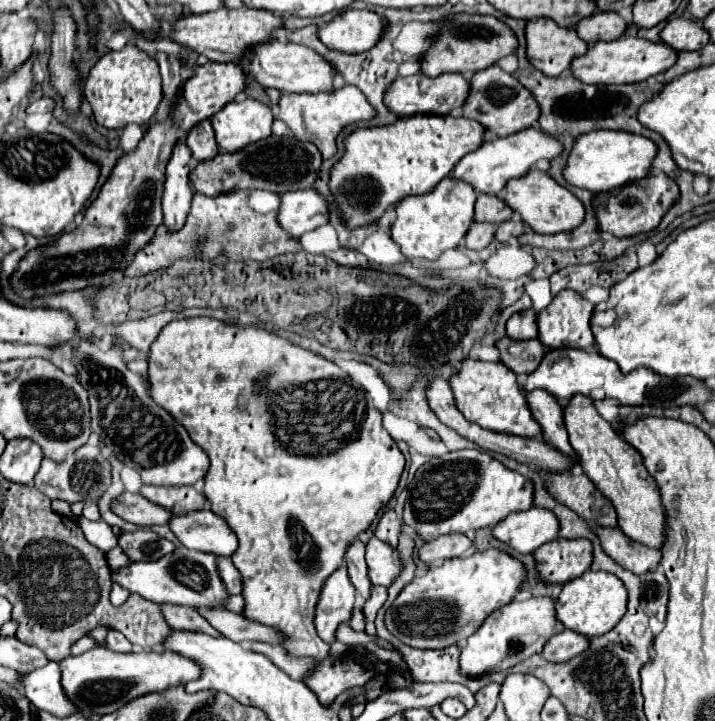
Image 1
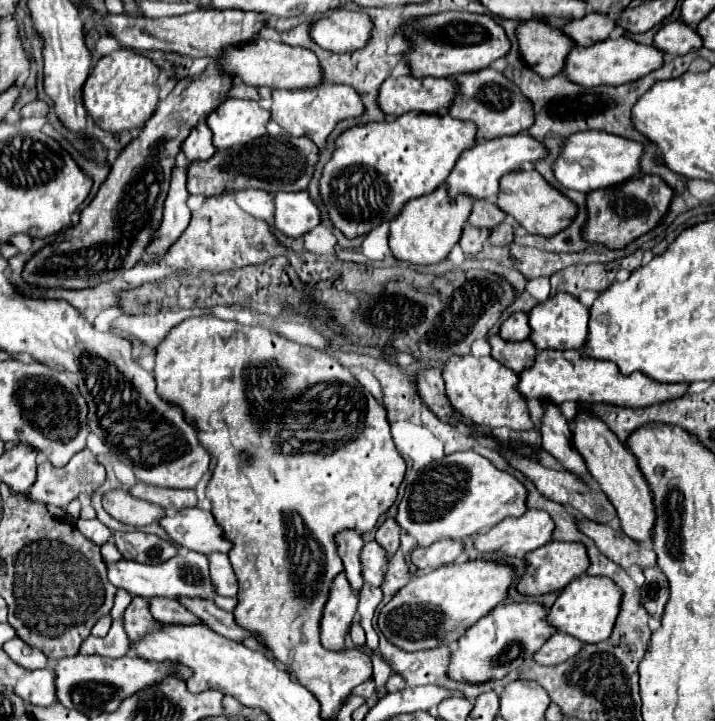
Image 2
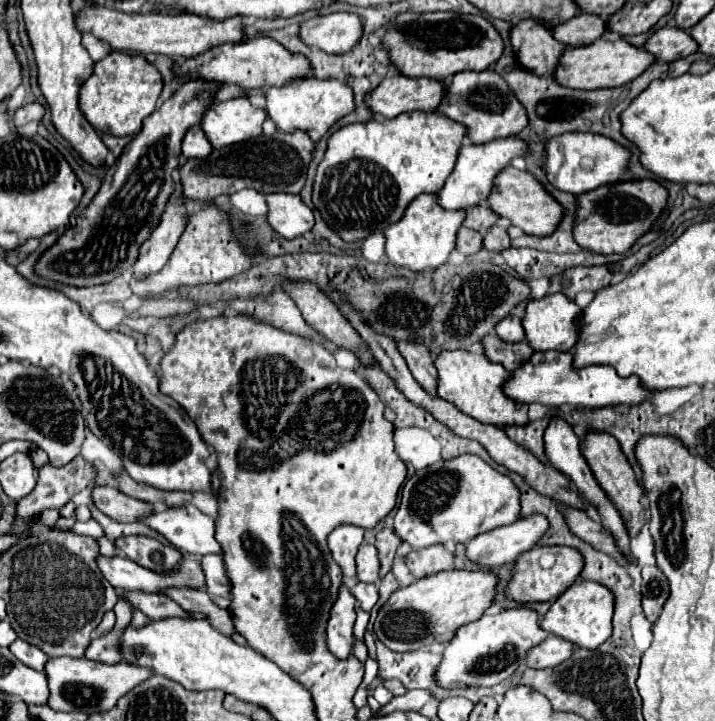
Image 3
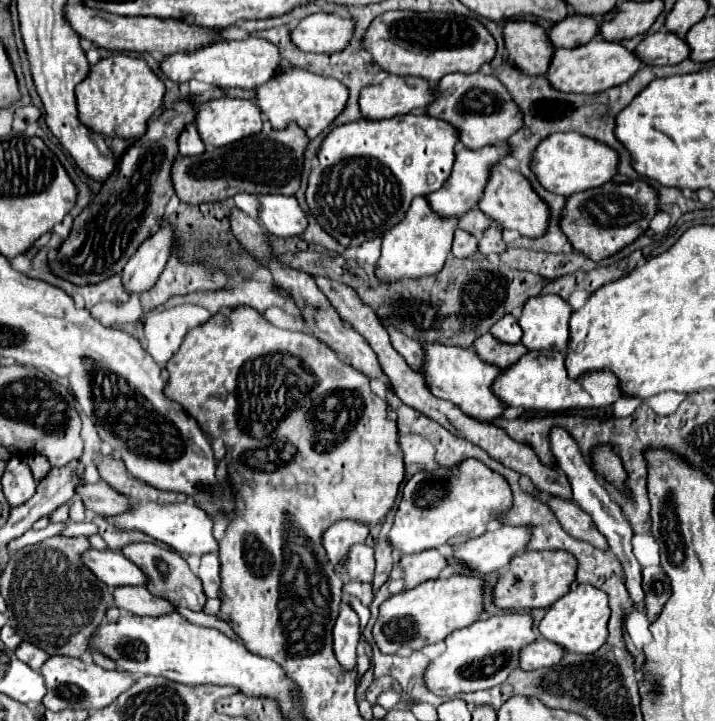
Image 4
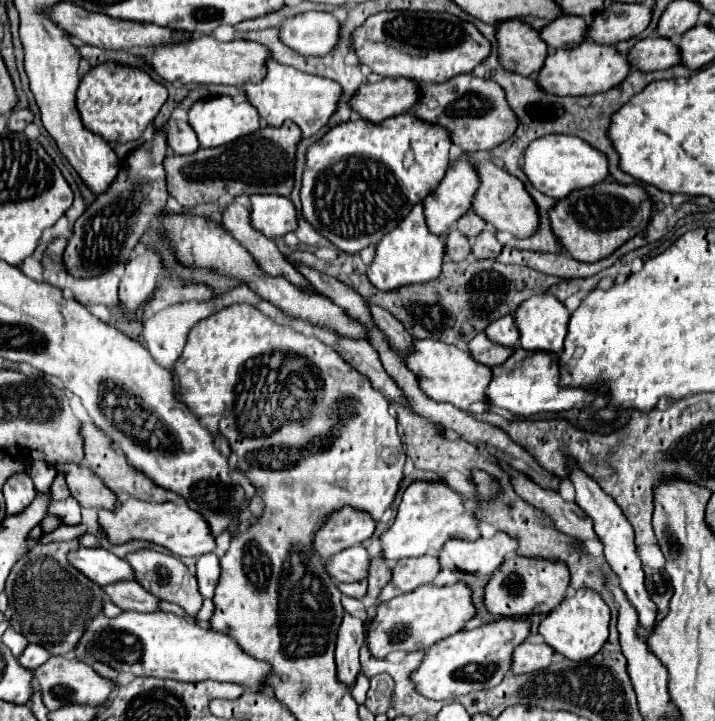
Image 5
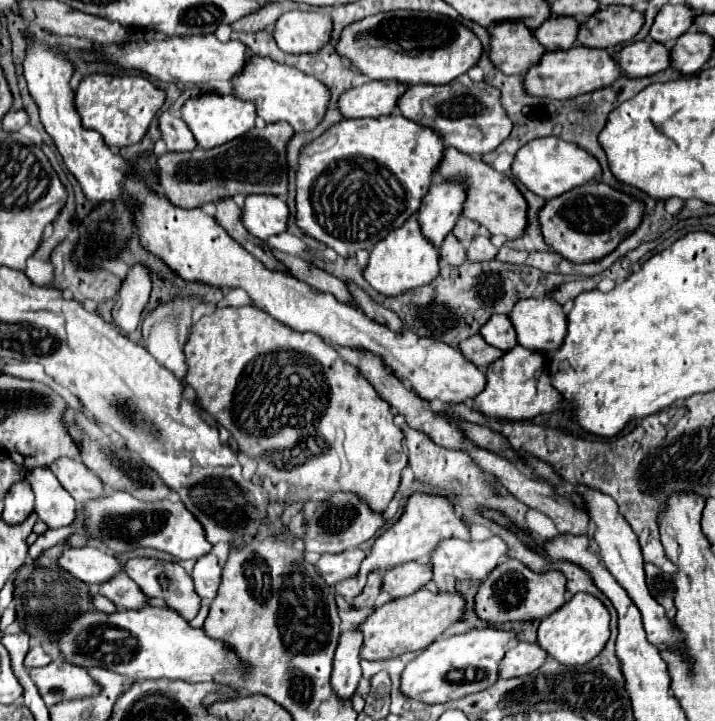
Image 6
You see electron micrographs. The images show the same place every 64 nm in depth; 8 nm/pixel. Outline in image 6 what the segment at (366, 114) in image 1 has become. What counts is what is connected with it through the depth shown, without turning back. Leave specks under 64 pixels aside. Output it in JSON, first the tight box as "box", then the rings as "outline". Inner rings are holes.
{"box":[232,56,330,132],"outline":[[[262,56],[248,58],[246,66],[232,78],[232,94],[254,102],[254,106],[258,108],[258,116],[264,122],[284,120],[294,128],[294,132],[310,132],[312,128],[316,128],[318,122],[324,118],[326,104],[330,100],[328,88],[316,78]]]}

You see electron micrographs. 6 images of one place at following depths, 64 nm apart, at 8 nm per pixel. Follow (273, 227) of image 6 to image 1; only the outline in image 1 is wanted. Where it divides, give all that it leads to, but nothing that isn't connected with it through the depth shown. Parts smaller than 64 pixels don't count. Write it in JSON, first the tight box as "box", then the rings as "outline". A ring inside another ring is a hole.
{"box":[278,188,328,238],"outline":[[[312,188],[286,192],[280,198],[278,224],[292,238],[300,238],[304,232],[328,224],[328,206],[324,198]]]}

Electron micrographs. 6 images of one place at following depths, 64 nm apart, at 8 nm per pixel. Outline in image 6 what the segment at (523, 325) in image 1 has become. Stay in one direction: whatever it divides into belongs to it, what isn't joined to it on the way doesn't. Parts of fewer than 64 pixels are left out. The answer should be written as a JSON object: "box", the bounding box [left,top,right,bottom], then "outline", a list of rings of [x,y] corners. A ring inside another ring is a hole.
{"box":[478,316,516,352],"outline":[[[492,316],[484,328],[478,332],[490,346],[500,348],[504,352],[512,350],[516,346],[516,332],[508,320],[508,316]]]}

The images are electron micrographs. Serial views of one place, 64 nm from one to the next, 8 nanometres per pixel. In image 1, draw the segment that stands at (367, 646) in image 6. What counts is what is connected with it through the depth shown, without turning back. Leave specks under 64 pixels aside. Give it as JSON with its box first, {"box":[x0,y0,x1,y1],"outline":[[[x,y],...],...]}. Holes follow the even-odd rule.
{"box":[384,550,526,648],"outline":[[[500,550],[474,552],[468,558],[444,560],[426,576],[414,578],[384,612],[384,626],[412,648],[446,648],[462,644],[494,610],[508,604],[524,582],[526,568]]]}

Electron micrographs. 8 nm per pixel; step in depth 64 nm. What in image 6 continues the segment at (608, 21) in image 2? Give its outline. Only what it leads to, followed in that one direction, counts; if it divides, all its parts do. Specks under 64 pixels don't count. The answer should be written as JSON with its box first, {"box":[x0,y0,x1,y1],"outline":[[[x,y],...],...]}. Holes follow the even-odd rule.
{"box":[532,16,578,50],"outline":[[[550,16],[540,28],[532,34],[546,50],[564,50],[576,46],[578,36],[578,22],[568,16]]]}

